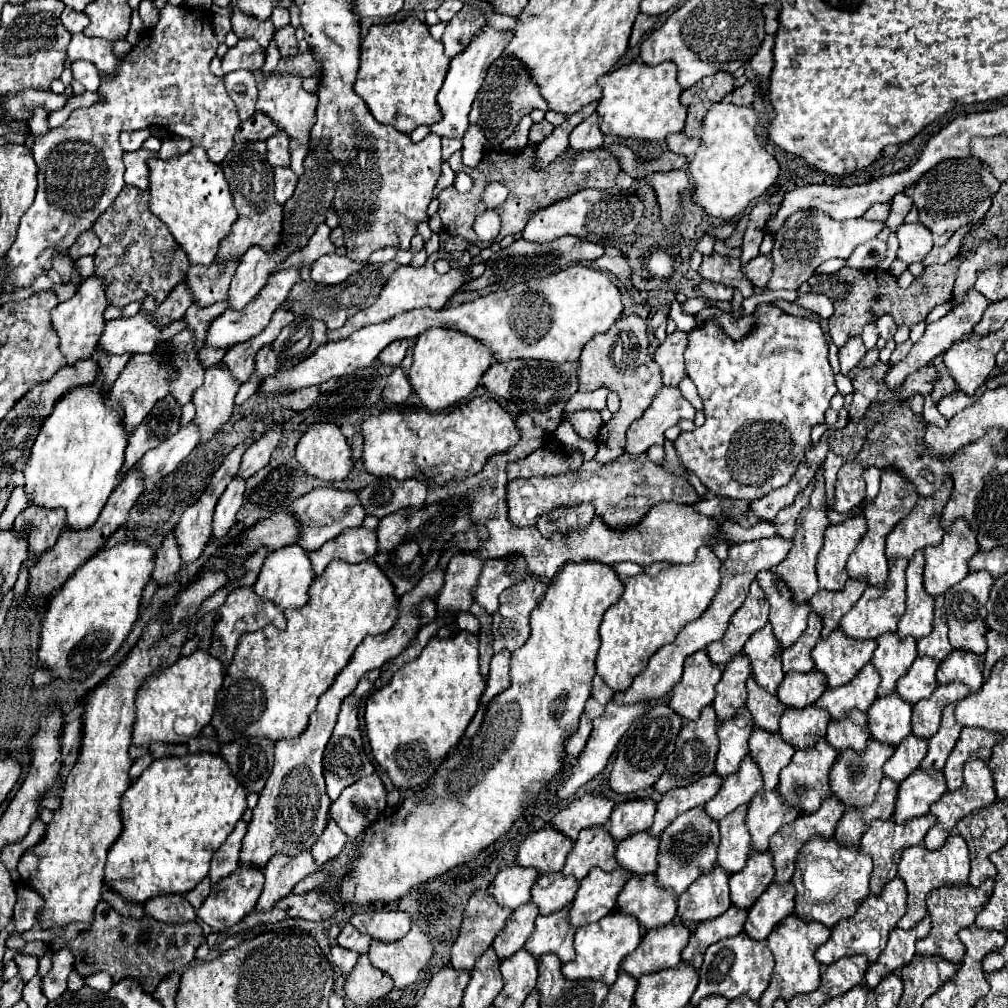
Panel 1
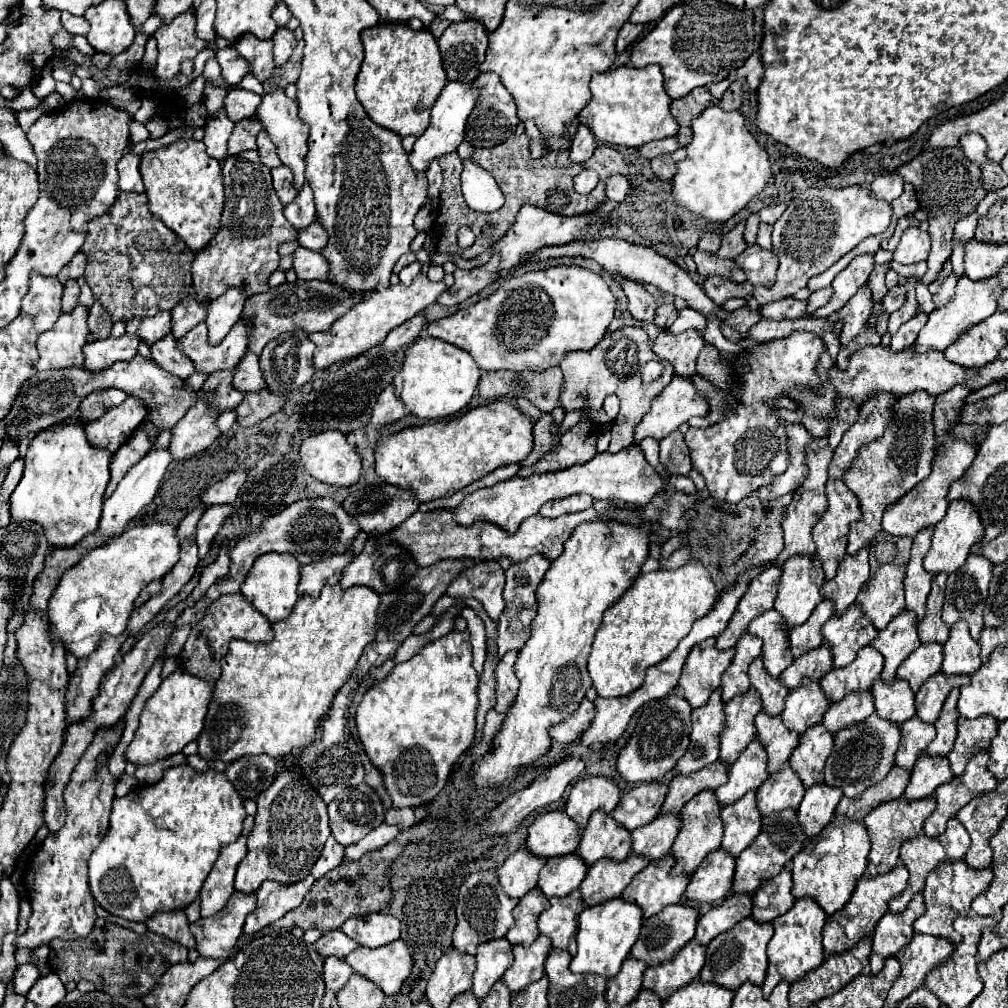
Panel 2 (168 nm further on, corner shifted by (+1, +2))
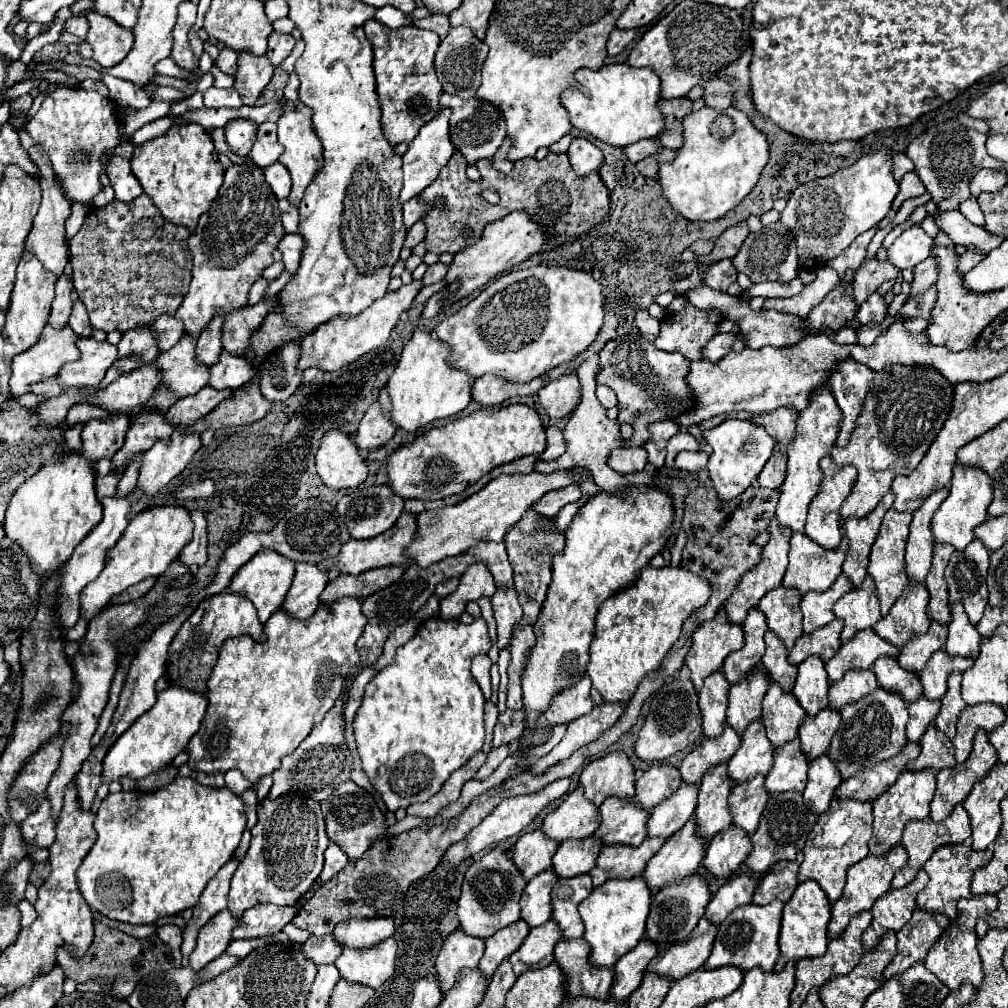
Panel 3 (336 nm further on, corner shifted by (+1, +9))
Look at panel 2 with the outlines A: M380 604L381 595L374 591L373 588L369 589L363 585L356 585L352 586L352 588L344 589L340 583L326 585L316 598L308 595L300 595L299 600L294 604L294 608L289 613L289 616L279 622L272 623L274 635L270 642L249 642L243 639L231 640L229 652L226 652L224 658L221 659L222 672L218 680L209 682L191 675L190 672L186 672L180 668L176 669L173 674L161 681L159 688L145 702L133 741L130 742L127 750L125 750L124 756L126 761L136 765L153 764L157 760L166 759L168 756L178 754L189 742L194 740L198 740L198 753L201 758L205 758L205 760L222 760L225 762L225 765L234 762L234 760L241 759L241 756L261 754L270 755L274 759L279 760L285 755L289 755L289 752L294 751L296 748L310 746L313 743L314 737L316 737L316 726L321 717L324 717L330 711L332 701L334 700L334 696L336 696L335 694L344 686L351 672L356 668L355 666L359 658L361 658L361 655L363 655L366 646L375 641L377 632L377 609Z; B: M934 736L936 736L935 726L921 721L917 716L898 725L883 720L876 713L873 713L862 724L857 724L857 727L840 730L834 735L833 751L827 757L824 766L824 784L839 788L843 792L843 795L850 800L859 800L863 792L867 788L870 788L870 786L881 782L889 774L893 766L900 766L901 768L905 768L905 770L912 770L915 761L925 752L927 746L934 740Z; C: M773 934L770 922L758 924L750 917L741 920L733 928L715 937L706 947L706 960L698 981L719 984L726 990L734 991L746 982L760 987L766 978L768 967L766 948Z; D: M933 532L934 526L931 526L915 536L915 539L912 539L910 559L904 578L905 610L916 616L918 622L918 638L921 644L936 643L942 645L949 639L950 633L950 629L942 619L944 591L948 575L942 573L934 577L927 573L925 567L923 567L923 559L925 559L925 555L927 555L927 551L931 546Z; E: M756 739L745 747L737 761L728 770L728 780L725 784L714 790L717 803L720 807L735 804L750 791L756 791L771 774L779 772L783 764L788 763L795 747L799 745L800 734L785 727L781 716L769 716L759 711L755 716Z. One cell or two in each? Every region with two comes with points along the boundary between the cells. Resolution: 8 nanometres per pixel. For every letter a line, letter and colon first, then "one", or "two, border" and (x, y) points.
A: two, border (214, 682), (212, 695), (207, 706), (203, 727), (197, 737), (198, 739)
B: two, border (900, 725), (900, 739), (894, 756), (894, 765)
C: one
D: two, border (934, 577), (926, 597), (924, 617), (918, 622)
E: two, border (755, 739), (762, 746), (766, 754), (766, 771), (769, 775)

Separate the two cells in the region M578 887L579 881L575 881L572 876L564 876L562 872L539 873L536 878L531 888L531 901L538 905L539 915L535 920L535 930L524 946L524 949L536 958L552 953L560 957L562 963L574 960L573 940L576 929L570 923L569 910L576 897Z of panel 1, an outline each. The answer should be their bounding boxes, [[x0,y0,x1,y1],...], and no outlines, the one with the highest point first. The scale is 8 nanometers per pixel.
[[531,872,579,915],[524,905,576,963]]

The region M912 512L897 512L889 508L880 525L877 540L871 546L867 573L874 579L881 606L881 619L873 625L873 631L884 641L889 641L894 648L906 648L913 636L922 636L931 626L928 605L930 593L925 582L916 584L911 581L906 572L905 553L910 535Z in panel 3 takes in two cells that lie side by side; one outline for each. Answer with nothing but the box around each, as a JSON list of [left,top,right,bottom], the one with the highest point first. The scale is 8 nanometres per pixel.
[[867,508,912,616],[873,580,931,651]]

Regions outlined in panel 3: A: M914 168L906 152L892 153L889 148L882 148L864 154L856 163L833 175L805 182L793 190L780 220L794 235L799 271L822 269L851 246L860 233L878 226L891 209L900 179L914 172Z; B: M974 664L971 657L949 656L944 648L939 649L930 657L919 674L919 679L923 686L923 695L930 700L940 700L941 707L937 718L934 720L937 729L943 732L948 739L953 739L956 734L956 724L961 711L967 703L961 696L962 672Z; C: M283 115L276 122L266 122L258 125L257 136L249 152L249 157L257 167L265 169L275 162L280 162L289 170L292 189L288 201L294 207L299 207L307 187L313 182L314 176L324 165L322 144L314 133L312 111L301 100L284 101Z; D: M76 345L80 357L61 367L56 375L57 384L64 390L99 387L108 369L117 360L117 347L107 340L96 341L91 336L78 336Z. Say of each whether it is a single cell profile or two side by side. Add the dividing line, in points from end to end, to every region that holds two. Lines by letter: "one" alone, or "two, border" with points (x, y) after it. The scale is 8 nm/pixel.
A: two, border (892, 153), (892, 175), (899, 182)
B: two, border (962, 671), (954, 670), (948, 676), (947, 688), (940, 700)
C: two, border (276, 121), (277, 139), (283, 147), (278, 161)
D: one

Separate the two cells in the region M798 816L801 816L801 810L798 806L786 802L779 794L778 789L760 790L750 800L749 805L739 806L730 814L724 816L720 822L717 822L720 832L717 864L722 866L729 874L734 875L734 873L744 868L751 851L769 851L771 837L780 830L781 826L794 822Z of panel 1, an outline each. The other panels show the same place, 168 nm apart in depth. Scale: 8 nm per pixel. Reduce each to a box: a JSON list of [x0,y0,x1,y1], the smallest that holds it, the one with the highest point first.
[[745,789,801,851],[717,805,751,875]]

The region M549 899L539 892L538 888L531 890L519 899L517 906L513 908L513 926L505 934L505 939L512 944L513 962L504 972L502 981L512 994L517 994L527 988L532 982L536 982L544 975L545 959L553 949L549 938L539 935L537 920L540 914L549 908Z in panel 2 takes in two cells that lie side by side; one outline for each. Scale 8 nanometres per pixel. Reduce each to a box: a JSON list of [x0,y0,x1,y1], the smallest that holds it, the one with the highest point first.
[[505,887,549,946],[502,937,553,994]]

